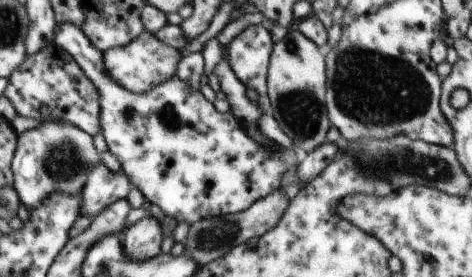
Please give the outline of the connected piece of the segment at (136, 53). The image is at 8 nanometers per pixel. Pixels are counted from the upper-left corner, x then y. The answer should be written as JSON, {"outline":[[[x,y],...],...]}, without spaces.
{"outline":[[[148,31],[128,45],[110,48],[104,54],[104,63],[109,76],[132,93],[144,93],[157,85],[176,77],[182,54],[175,47],[163,42]]]}

